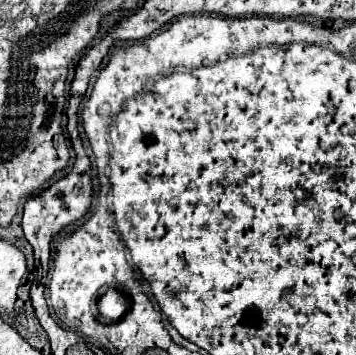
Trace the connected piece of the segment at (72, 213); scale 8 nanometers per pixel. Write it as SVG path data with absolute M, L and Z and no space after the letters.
M68 126L68 134L76 152L76 160L72 164L72 170L56 180L48 190L44 190L38 196L32 196L26 200L24 204L24 216L22 216L22 230L26 240L32 244L34 248L34 264L38 270L48 270L48 258L50 258L50 244L52 238L68 224L66 220L78 220L86 214L86 210L90 208L92 202L92 182L90 182L90 158L86 156L82 142L78 140L78 128L76 126Z

